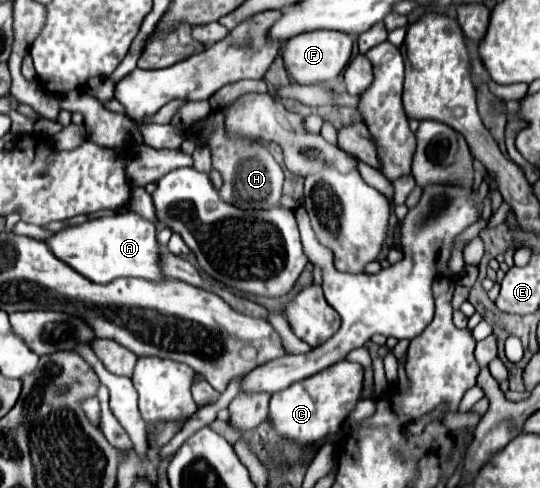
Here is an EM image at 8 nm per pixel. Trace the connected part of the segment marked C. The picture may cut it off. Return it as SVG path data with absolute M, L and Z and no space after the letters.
M340 361L330 365L328 369L306 377L284 391L278 391L270 399L270 421L274 429L282 437L290 437L298 443L314 443L328 437L338 435L340 425L346 421L346 417L354 411L356 403L360 401L362 393L362 379L364 369L360 363L352 361Z

